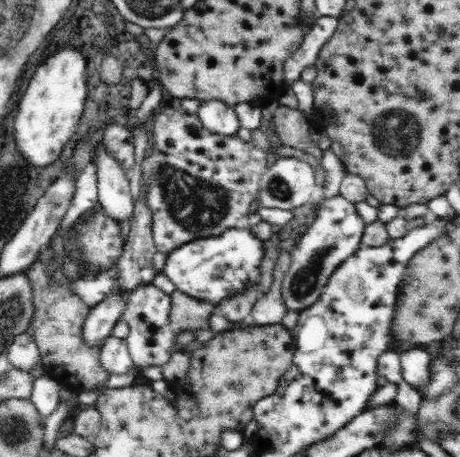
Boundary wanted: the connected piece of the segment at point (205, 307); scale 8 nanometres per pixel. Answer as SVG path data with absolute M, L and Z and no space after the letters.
M175 290L171 296L171 322L177 330L197 331L209 328L209 317L218 312L216 304L196 300L178 290Z

